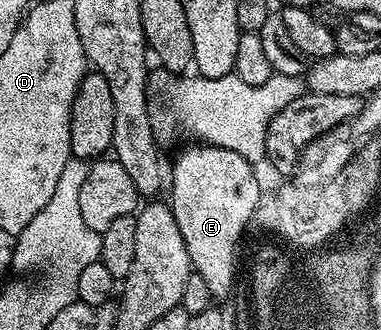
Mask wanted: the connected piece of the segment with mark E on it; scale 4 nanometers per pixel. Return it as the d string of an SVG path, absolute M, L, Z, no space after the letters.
M197 143L176 160L172 168L172 200L170 207L182 230L192 271L210 286L213 298L233 291L237 282L236 247L241 247L243 227L259 204L259 182L253 161L234 154L234 150L213 144Z

